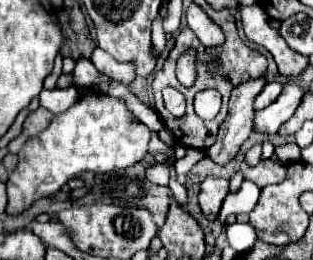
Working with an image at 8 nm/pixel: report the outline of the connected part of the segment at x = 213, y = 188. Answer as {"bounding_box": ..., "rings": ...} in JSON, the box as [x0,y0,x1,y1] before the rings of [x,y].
{"bounding_box":[199,178,229,220],"rings":[[[205,178],[199,192],[199,206],[207,220],[215,220],[219,216],[219,208],[223,198],[229,192],[229,182],[223,178]]]}

